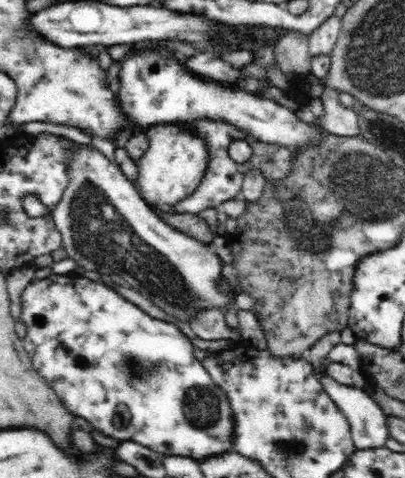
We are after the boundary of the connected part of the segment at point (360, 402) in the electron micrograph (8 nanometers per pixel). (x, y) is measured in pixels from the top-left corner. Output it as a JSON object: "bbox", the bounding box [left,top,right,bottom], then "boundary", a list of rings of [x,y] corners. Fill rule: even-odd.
{"bbox":[315,370,389,449],"boundary":[[[315,370],[317,378],[325,392],[339,407],[350,423],[353,443],[357,449],[373,449],[385,447],[389,440],[389,425],[383,409],[366,393],[364,389],[345,386],[327,373],[320,374]]]}

